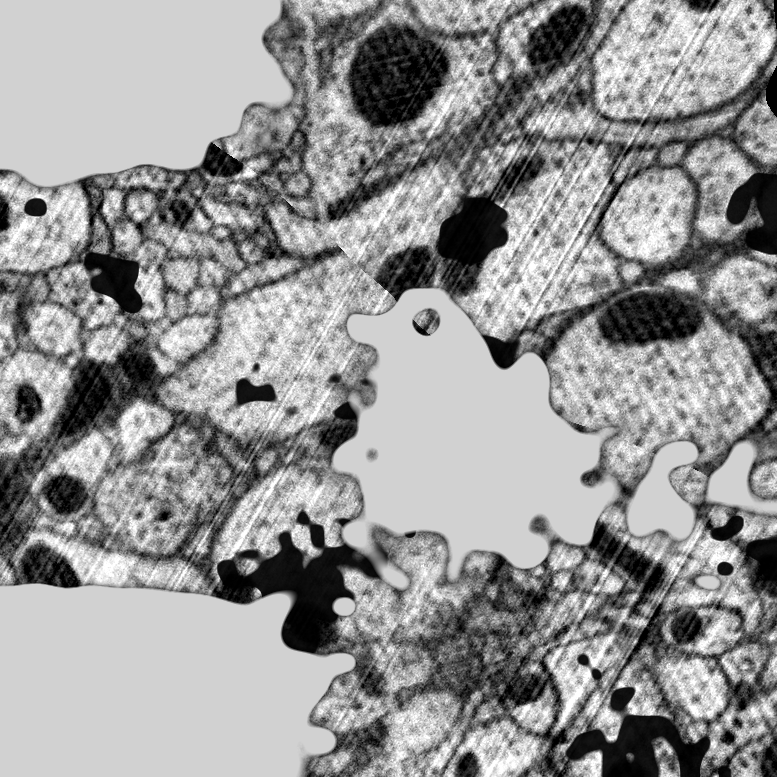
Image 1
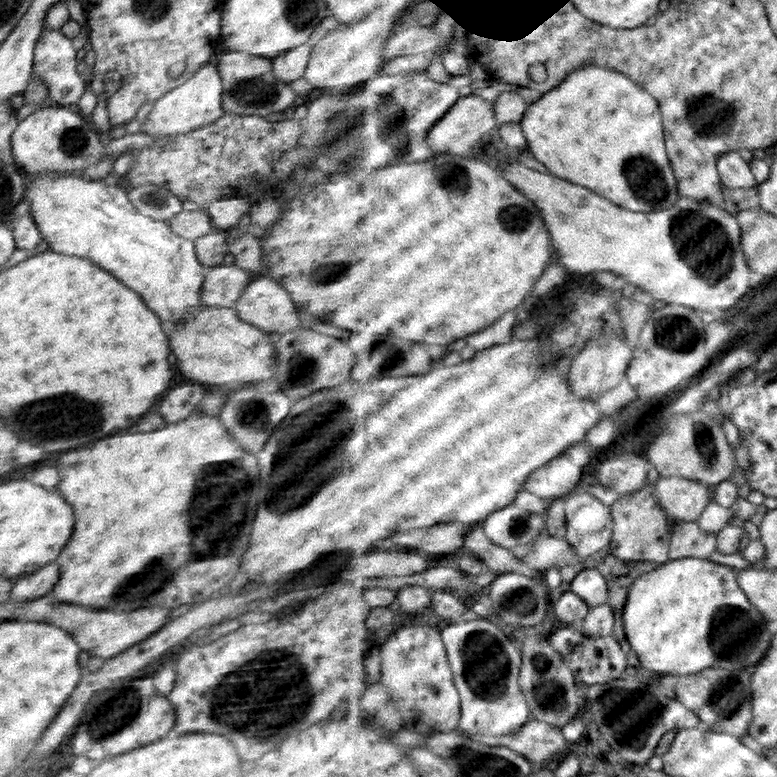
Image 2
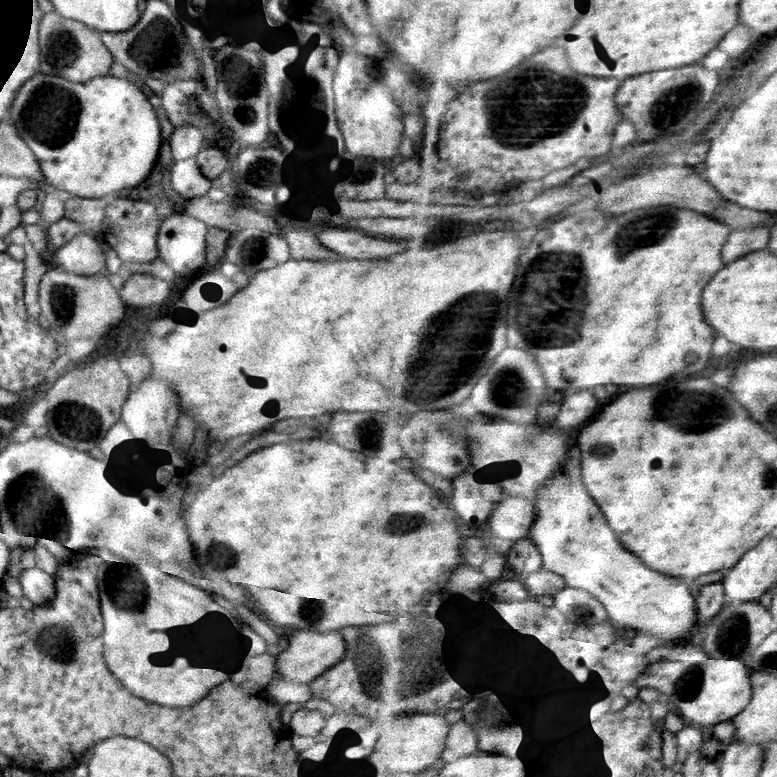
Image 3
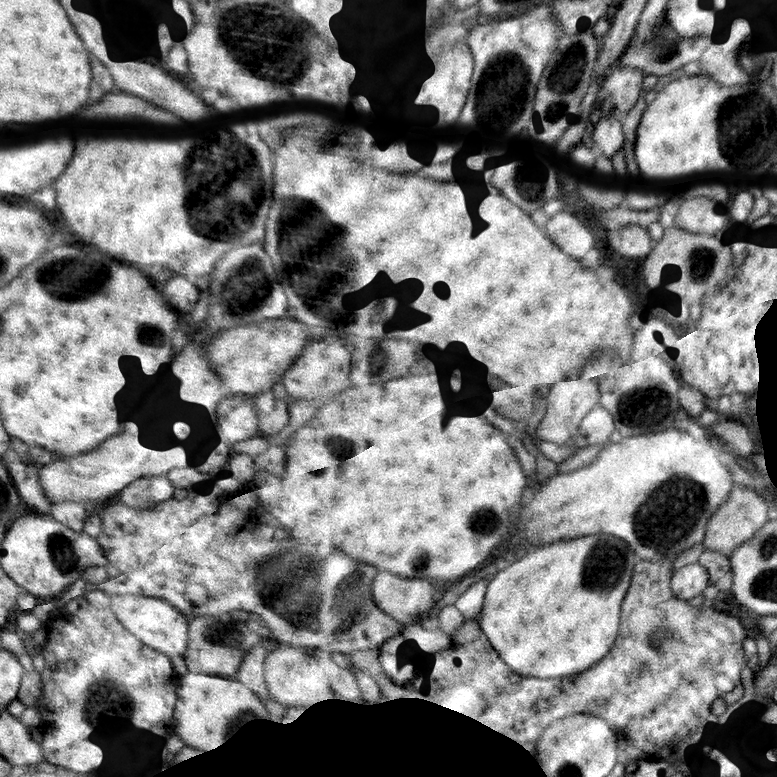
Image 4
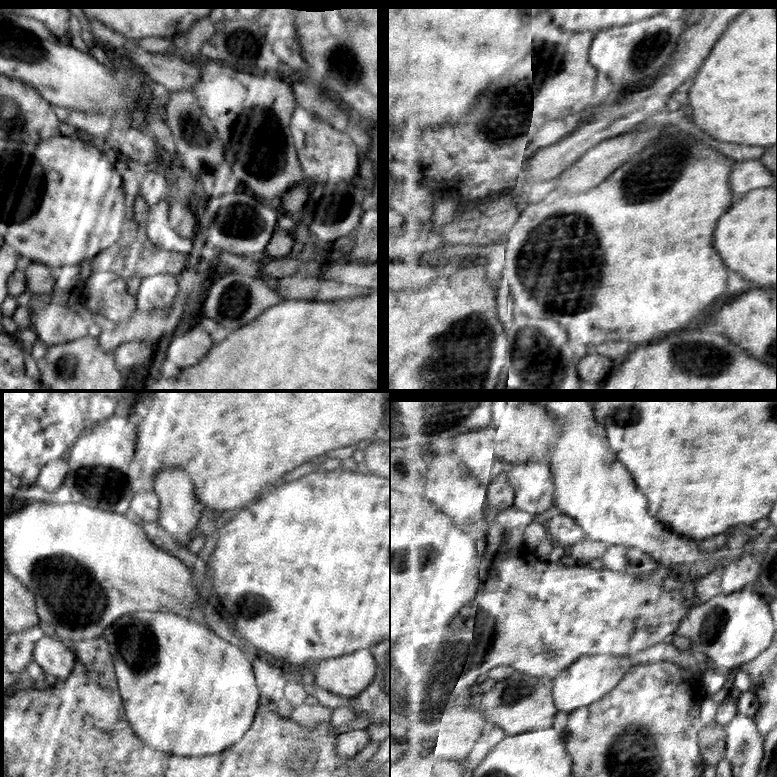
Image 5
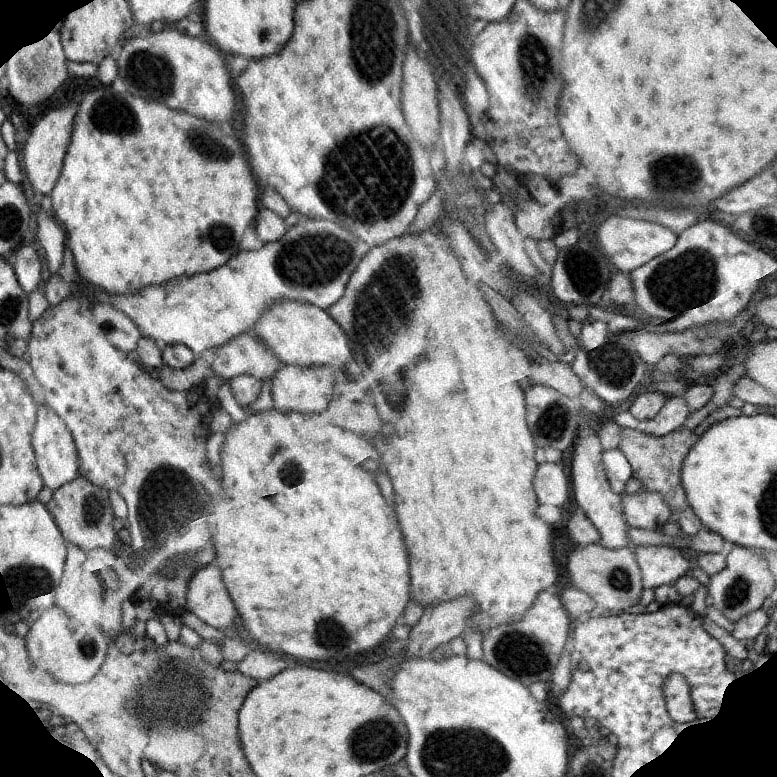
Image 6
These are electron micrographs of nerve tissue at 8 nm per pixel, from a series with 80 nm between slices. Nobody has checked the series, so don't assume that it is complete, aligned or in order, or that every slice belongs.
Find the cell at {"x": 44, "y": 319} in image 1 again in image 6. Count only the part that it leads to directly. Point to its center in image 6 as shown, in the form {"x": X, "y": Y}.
{"x": 657, "y": 565}

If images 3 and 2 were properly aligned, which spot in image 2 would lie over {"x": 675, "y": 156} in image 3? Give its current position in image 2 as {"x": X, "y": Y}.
{"x": 111, "y": 666}

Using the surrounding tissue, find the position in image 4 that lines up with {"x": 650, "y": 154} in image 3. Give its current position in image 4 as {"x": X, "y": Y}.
{"x": 146, "y": 82}

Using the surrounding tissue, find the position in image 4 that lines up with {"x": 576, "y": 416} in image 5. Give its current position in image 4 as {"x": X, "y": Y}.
{"x": 205, "y": 339}

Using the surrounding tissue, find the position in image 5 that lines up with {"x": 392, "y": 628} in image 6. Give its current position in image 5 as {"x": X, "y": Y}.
{"x": 205, "y": 557}

